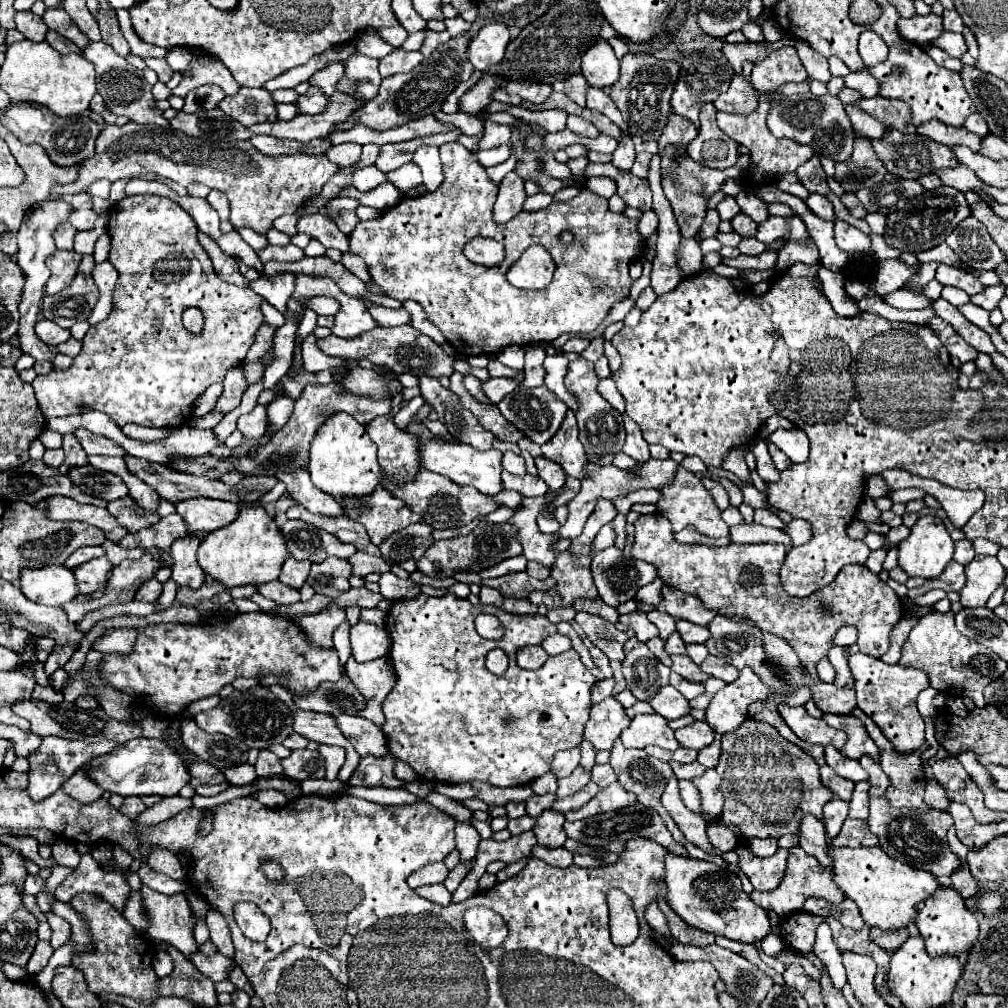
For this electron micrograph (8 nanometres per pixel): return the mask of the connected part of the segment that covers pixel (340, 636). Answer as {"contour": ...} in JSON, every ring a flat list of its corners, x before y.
{"contour":[[343,622,341,626,333,633,333,643,337,654,339,654,339,662,345,666,349,660,349,656,352,655,350,645,350,626,347,622]]}

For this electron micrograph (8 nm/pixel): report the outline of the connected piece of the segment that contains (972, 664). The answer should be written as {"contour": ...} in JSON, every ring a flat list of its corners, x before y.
{"contour":[[927,612,925,616,919,616,917,624,913,626,903,646,903,656,899,664,925,670,929,674,933,688,949,696,969,696,973,698,977,708,985,706,983,698,985,686,997,680,1007,670,1007,662,1003,662,995,652,987,650,983,644,969,640,967,636,957,632,953,622,953,612,947,614]]}

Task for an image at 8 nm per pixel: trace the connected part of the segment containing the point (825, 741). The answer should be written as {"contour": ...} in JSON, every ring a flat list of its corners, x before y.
{"contour":[[779,704,779,714,787,722,787,726,805,742,809,744,821,744,829,746,833,744,837,750,841,750,847,742,847,734,841,730,831,728,821,718,813,718,807,714,803,706,791,708,787,704]]}

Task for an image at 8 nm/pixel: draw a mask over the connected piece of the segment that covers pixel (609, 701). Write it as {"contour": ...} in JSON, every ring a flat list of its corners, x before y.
{"contour":[[611,696,591,708,589,722,585,724,583,738,589,740,595,750,611,750,619,734,629,726,625,708]]}

